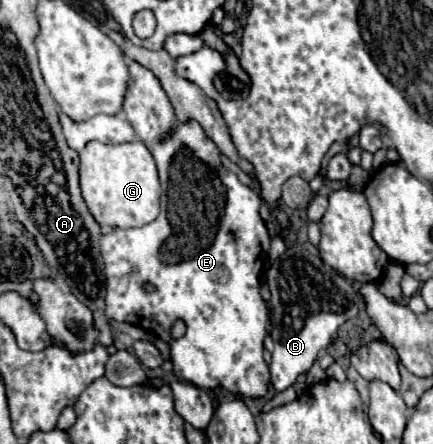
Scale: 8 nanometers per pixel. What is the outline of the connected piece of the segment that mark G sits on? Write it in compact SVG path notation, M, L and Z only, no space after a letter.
M136 140L134 144L102 144L88 142L80 152L80 188L90 214L114 228L138 228L152 222L160 208L160 180L152 154Z

